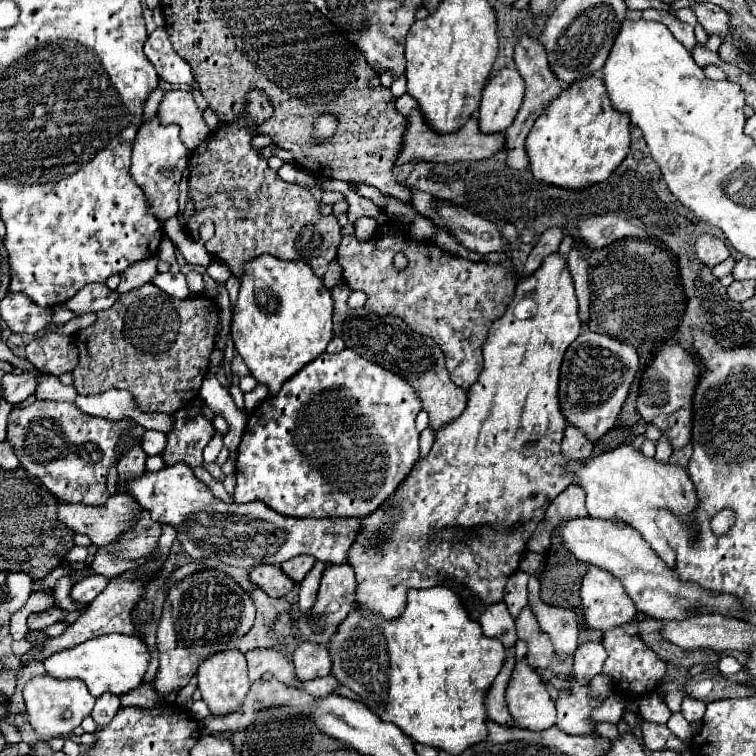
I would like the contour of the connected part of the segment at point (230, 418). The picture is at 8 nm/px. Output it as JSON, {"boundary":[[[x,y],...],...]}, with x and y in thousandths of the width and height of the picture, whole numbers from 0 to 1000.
{"boundary":[[[276,495],[269,508],[266,508],[266,516],[263,516],[263,524],[266,529],[274,534],[274,540],[282,545],[282,548],[290,548],[300,556],[303,561],[303,574],[295,579],[295,587],[300,595],[313,595],[316,590],[316,582],[321,577],[321,569],[324,569],[324,558],[327,558],[327,548],[319,545],[303,516],[287,503],[284,495]]]}

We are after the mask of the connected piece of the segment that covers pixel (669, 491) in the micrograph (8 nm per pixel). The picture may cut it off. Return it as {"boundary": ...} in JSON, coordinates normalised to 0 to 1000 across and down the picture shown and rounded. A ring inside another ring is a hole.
{"boundary":[[[819,590],[790,606],[776,606],[774,611],[750,611],[750,619],[761,627],[763,640],[776,651],[776,675],[782,683],[795,688],[819,688],[840,698],[885,751],[893,749],[893,728],[872,704],[866,683],[872,675],[888,675],[903,690],[919,696],[914,685],[922,672],[922,651],[901,616],[872,614],[866,606],[853,606],[835,590]]]}

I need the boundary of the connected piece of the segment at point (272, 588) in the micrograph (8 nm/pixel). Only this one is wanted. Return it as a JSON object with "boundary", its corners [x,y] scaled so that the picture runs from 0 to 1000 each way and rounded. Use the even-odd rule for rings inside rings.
{"boundary":[[[337,749],[332,751],[329,767],[353,783],[358,791],[372,791],[388,780],[388,767],[374,759],[372,751],[364,749]]]}

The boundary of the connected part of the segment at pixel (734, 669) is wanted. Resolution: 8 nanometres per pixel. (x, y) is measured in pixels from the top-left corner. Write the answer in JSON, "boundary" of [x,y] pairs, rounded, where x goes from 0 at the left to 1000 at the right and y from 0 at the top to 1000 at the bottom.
{"boundary":[[[959,868],[959,870],[951,873],[951,889],[954,889],[956,894],[970,894],[970,892],[975,892],[980,884],[983,884],[983,881],[980,881],[970,868]]]}

